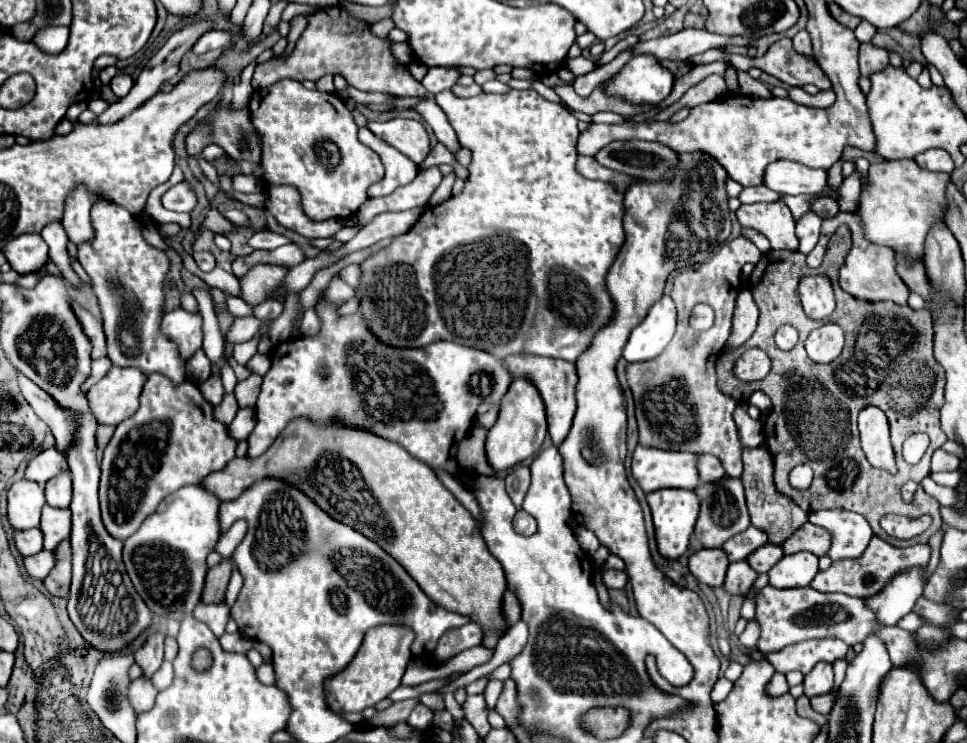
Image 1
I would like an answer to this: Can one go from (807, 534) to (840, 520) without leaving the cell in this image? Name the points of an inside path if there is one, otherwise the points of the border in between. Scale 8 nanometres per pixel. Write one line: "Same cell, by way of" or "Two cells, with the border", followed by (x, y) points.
Two cells, with the border (809, 522), (820, 527), (824, 527), (825, 530), (829, 531), (829, 534), (832, 534), (832, 546), (829, 548), (828, 554)

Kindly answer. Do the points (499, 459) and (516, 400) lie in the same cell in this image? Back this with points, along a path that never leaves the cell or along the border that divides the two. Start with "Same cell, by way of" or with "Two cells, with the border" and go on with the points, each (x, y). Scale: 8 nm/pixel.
Same cell, by way of (516, 429)

